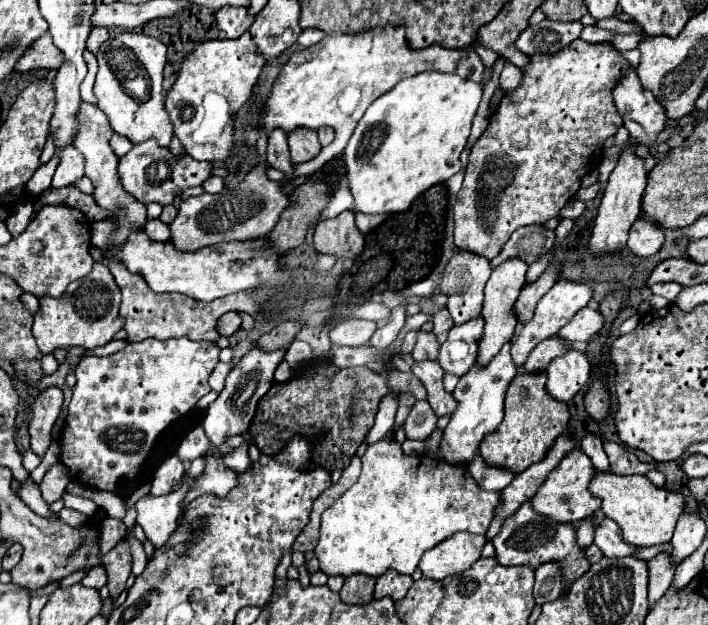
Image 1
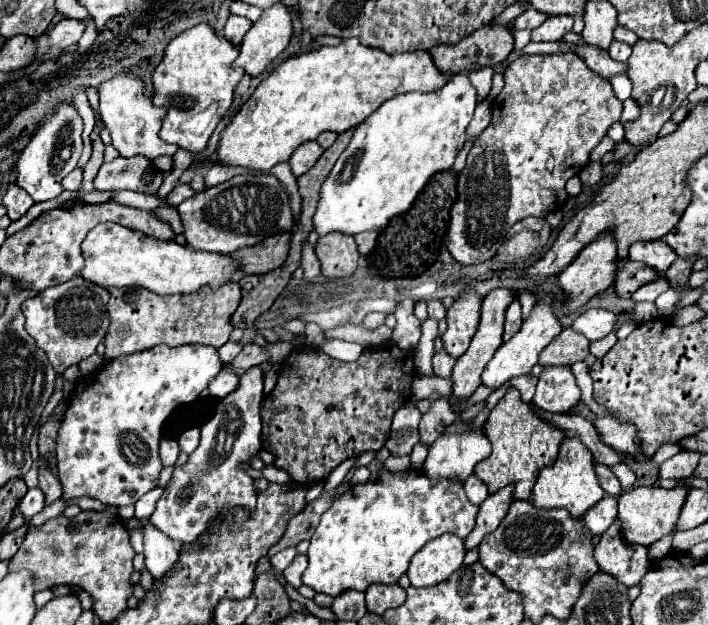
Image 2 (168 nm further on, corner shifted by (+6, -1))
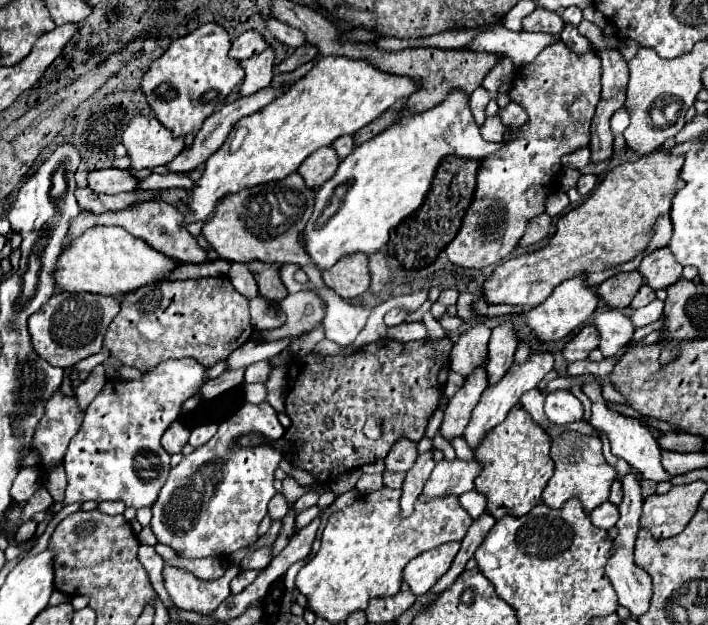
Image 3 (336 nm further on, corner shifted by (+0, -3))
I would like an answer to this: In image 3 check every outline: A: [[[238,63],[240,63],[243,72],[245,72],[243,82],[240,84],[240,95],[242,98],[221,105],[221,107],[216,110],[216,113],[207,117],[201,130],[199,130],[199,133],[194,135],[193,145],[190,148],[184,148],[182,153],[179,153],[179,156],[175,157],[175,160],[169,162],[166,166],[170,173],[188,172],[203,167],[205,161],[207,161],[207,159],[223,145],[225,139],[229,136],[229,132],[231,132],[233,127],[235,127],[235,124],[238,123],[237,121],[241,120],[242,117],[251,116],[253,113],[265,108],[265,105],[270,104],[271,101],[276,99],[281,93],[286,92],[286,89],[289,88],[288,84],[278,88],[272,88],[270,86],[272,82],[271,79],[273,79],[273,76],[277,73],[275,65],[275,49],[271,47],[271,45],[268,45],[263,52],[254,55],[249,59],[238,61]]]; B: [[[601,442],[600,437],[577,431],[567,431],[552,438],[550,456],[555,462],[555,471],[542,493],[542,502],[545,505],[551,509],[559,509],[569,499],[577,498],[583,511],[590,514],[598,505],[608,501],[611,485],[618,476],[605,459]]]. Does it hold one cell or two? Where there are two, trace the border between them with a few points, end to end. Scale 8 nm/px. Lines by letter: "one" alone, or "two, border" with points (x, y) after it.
A: two, border (269, 86), (261, 88), (252, 94), (241, 96)
B: one

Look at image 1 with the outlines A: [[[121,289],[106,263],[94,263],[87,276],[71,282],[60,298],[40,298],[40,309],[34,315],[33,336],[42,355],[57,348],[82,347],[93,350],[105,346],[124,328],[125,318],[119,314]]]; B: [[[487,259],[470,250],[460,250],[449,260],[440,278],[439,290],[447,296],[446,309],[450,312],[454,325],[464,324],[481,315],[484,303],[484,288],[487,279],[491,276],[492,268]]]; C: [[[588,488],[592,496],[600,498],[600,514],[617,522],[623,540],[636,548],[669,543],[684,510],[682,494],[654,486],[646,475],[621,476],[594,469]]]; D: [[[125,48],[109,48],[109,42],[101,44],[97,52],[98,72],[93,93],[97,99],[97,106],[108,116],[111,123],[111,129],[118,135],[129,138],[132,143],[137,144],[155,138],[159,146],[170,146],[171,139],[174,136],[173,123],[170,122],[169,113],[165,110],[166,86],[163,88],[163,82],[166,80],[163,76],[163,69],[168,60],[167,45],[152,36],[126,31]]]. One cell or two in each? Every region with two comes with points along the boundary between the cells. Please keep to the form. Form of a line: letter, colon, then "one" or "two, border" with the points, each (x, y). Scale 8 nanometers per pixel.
A: one
B: one
C: one
D: one

